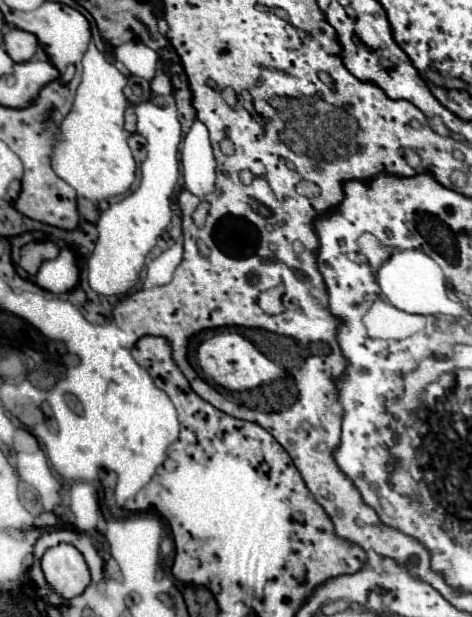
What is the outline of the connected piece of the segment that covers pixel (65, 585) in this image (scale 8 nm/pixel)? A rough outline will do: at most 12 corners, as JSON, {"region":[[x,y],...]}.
{"region":[[69,543],[43,555],[45,579],[65,599],[91,581],[81,551]]}

